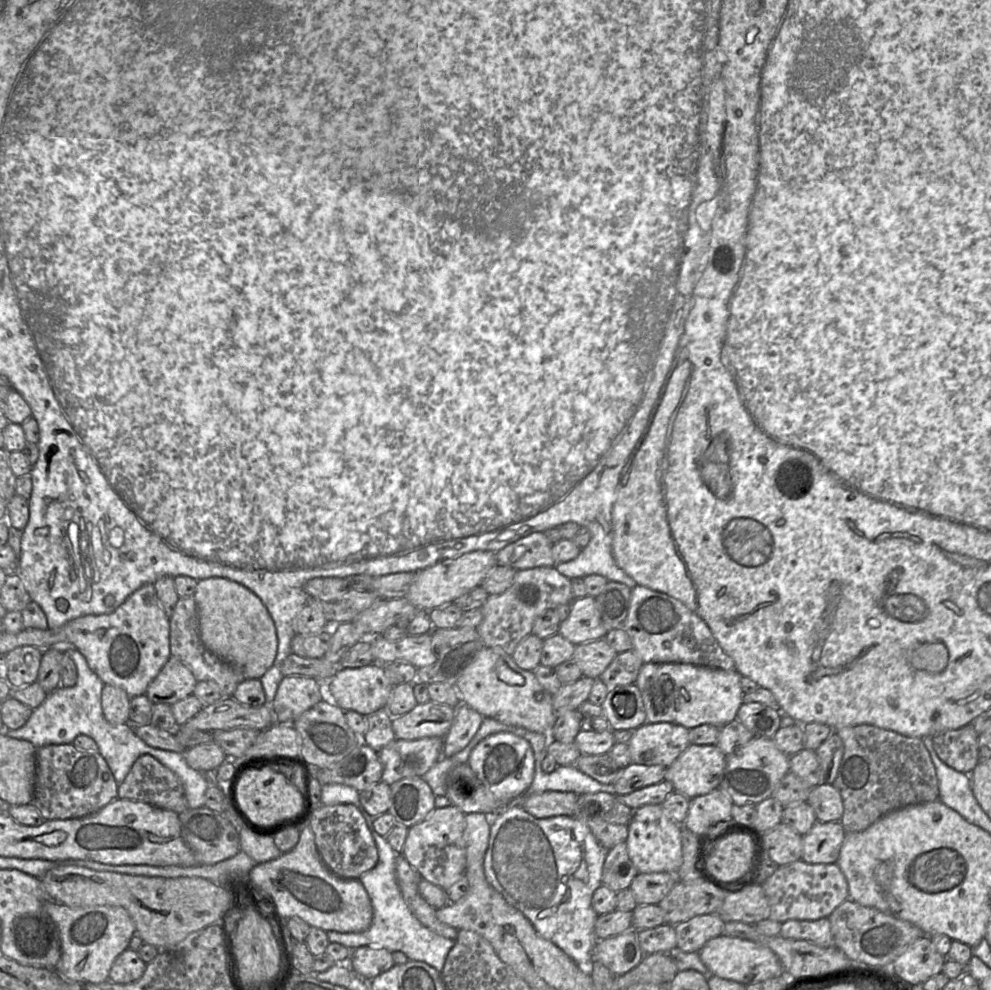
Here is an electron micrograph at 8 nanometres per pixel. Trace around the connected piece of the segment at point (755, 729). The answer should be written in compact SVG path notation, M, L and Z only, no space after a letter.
M757 702L743 703L737 718L755 738L772 738L780 728L784 715L779 708L772 708Z

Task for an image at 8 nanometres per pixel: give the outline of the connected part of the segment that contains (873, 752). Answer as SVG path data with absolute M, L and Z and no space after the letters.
M870 724L846 726L834 732L844 744L839 771L832 784L843 800L840 823L846 833L863 831L879 818L903 807L938 799L935 766L920 738Z

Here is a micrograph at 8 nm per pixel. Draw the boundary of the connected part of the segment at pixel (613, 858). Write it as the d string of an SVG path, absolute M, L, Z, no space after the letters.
M626 841L608 850L602 870L602 884L614 892L630 887L638 874L629 858Z

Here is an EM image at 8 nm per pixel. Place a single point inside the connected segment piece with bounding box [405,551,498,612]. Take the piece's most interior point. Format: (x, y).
(444, 582)

